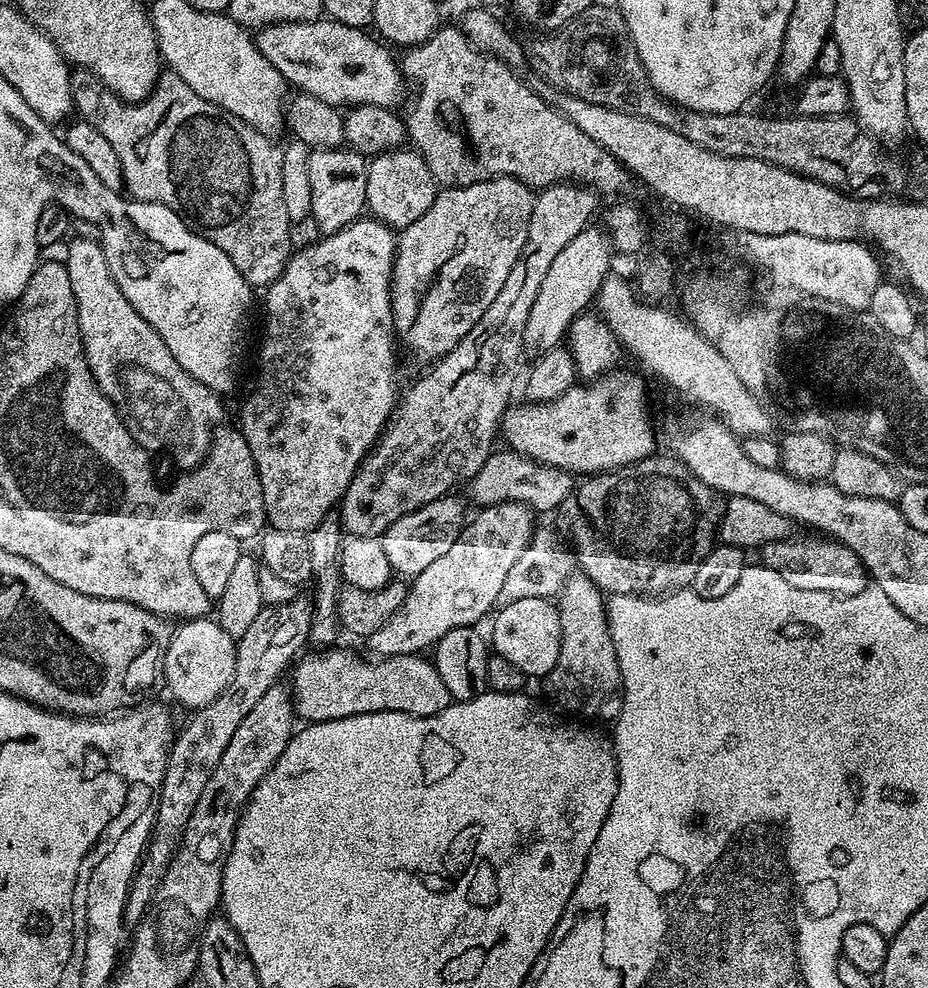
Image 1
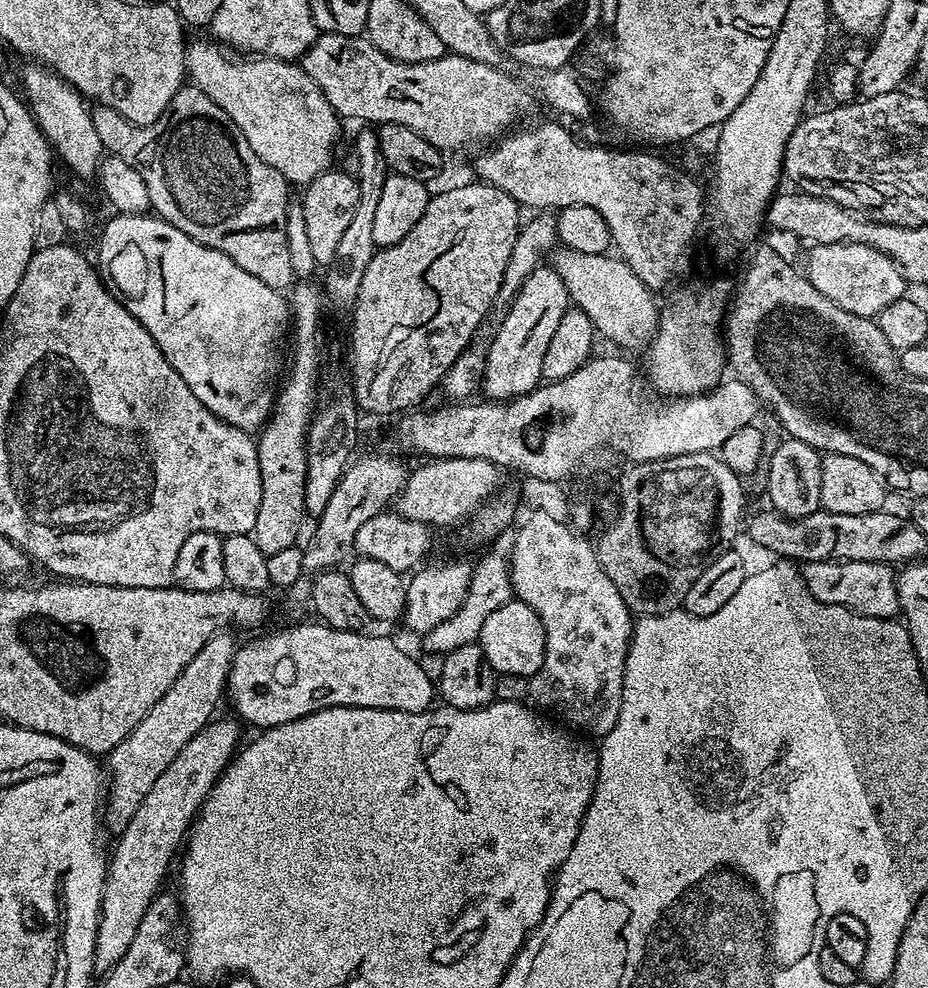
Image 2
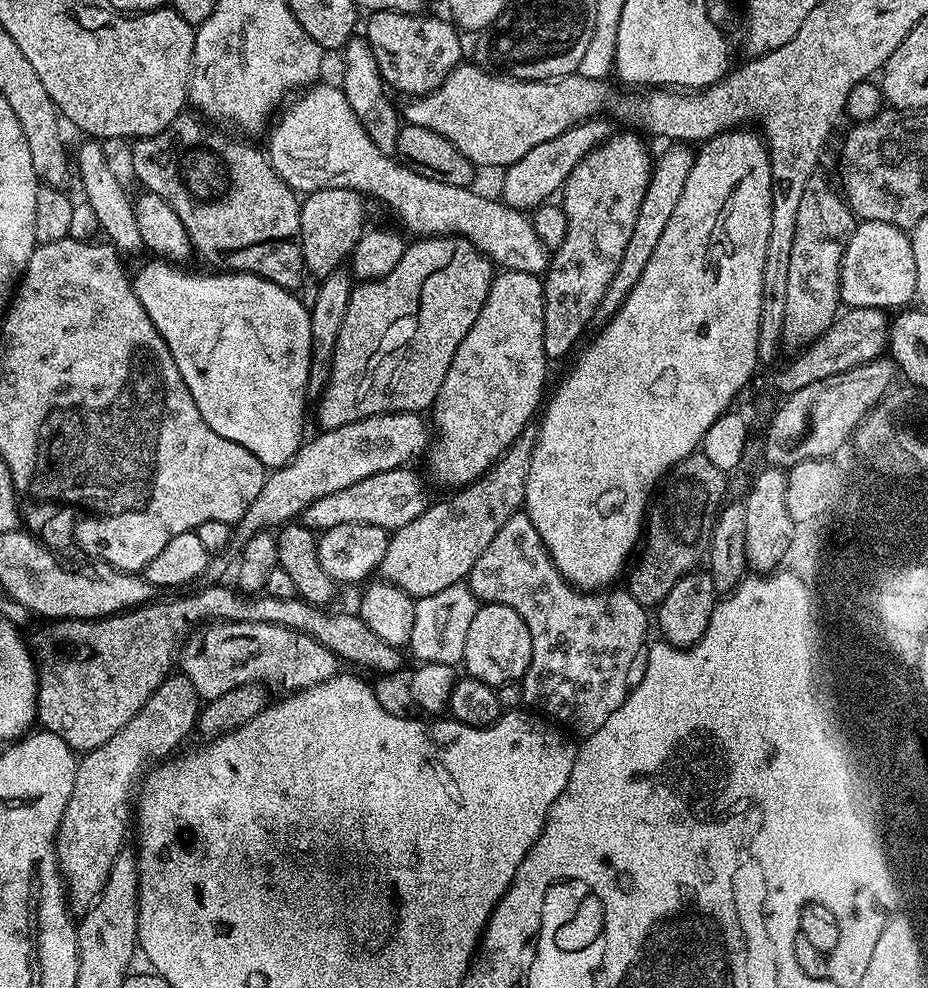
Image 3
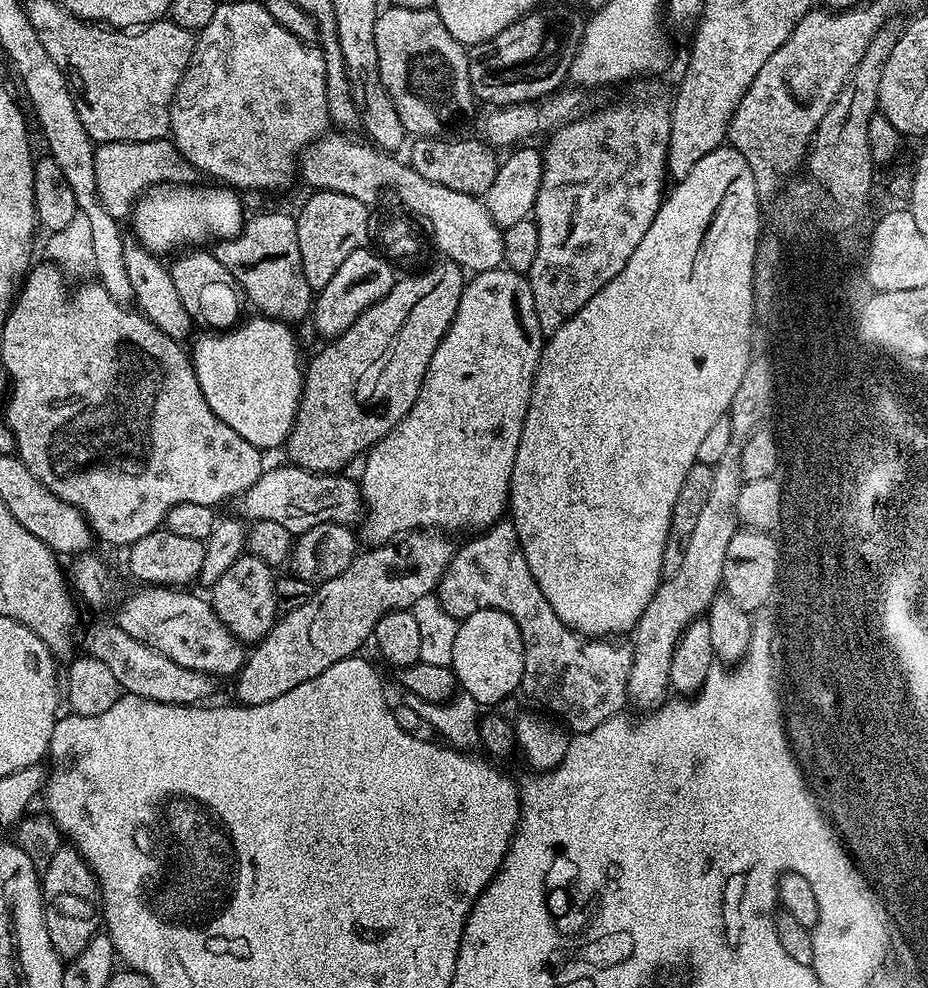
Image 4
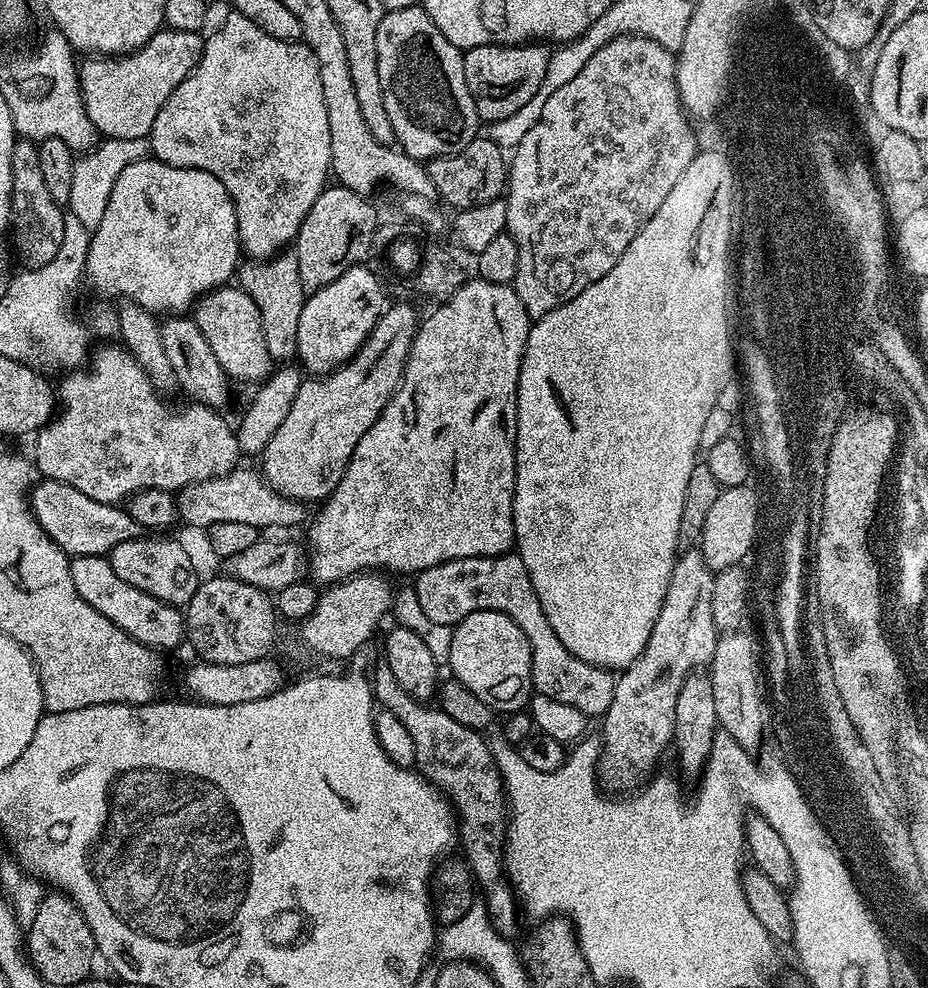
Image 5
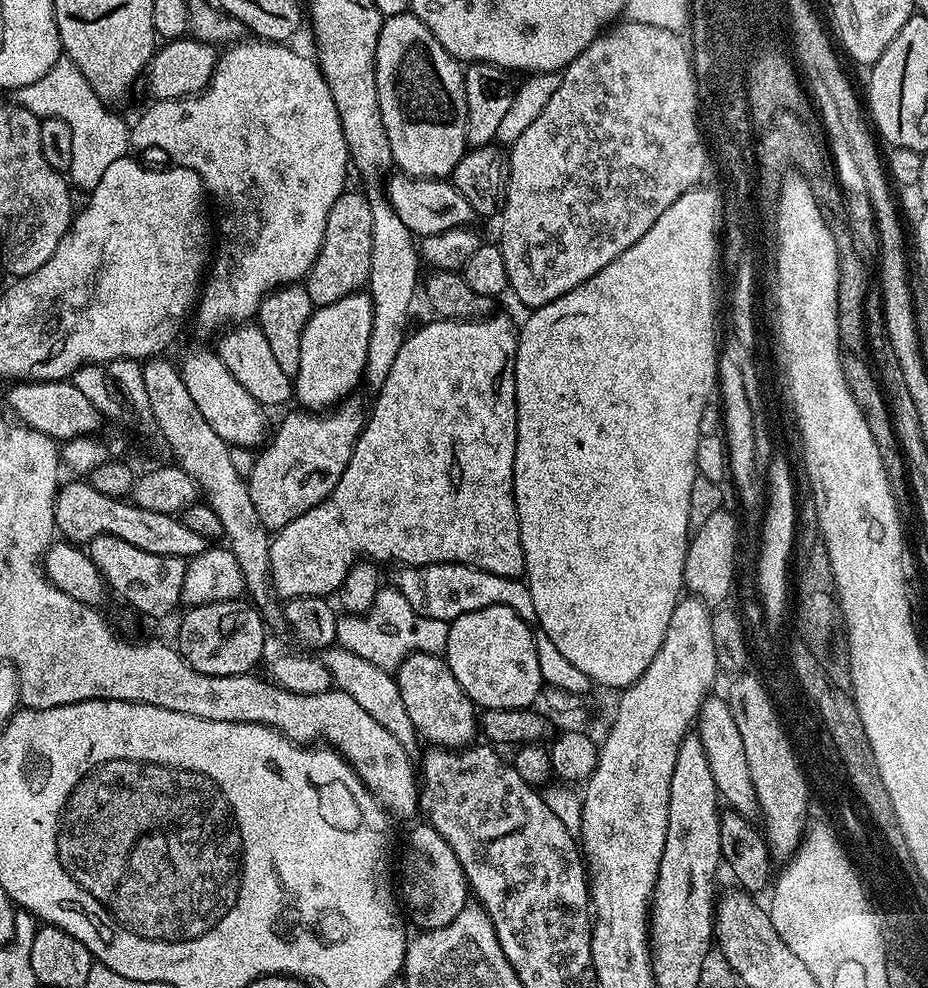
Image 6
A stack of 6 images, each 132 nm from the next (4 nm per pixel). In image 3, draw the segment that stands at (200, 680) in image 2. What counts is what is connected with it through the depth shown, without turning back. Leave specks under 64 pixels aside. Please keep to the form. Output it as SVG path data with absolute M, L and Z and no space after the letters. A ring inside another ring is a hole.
M183 673L170 674L159 684L158 690L143 704L138 712L109 742L104 743L95 750L85 753L77 763L74 789L71 790L70 801L56 832L56 860L62 879L65 883L66 900L71 911L83 914L96 903L102 894L106 880L109 878L110 868L114 858L122 851L122 844L126 830L130 828L134 801L154 763L167 759L176 746L190 733L193 733L199 719L202 701L193 682Z

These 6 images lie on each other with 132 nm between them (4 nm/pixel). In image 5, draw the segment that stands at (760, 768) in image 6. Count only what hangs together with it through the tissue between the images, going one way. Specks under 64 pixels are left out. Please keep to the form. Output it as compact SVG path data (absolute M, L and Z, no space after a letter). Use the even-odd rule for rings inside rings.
M744 630L729 632L717 639L710 675L714 686L714 706L718 710L719 727L744 748L759 749L766 736L766 700L763 695L760 697L762 664L759 659L756 661L755 642Z

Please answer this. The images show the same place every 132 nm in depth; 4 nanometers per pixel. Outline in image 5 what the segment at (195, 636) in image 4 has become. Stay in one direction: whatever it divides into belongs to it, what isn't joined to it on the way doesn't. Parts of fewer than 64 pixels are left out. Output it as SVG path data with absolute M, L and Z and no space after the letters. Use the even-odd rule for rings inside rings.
M73 556L70 560L70 574L82 602L90 602L98 614L110 618L110 622L114 622L118 630L126 630L130 638L157 650L176 648L180 640L182 644L185 639L184 612L177 605L162 602L138 590L138 586L130 586L130 582L118 578L107 556Z

